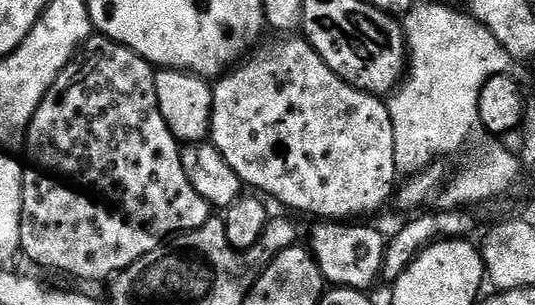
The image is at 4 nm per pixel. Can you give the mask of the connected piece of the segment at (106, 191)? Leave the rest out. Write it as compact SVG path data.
M93 35L80 46L75 57L54 79L54 83L48 88L47 95L42 99L38 111L34 111L32 121L28 125L26 140L23 142L23 152L28 152L28 161L23 162L24 182L22 183L22 219L20 220L20 253L28 256L36 265L44 269L57 269L60 273L69 273L72 277L81 277L84 281L104 281L115 278L124 272L150 251L159 249L169 239L200 229L213 216L213 206L208 204L194 187L190 187L190 179L186 179L186 171L182 171L182 159L180 151L181 142L166 127L166 119L162 119L162 111L158 107L158 91L156 90L157 70L140 57L132 49L120 45L117 41L111 41L103 35Z

